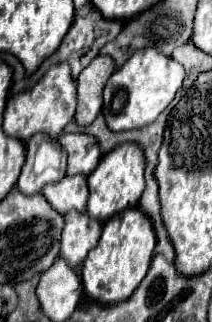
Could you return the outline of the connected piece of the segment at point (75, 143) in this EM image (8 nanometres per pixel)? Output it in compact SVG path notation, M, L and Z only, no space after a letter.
M62 134L58 138L60 146L68 152L68 176L84 174L96 170L102 154L100 146L88 134Z

